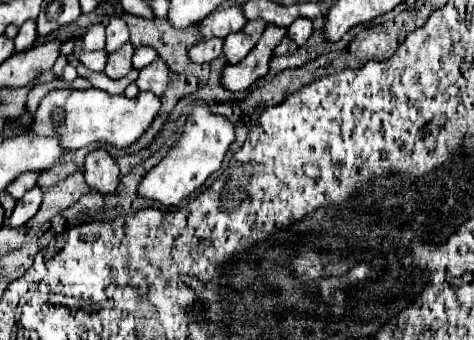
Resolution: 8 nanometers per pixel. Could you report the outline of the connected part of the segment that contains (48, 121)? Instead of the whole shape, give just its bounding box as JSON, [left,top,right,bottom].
[30,87,160,151]

